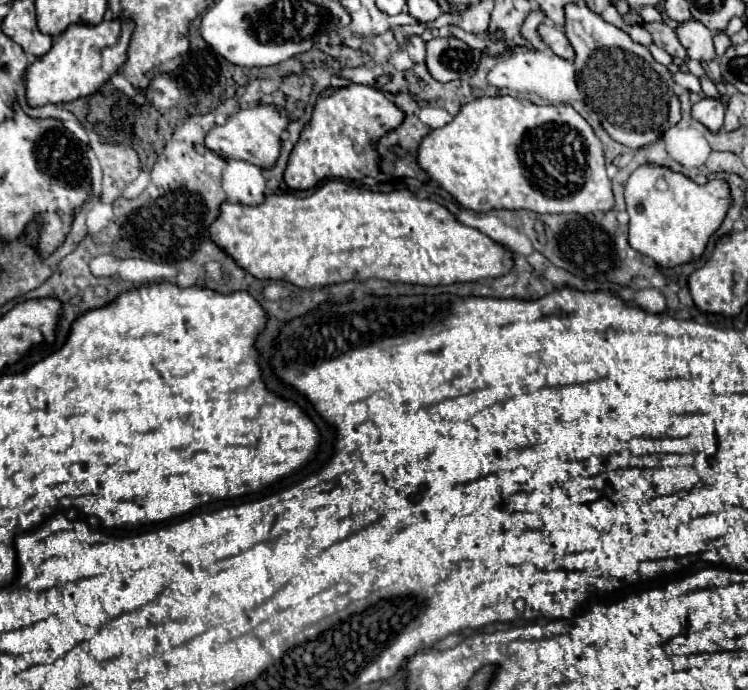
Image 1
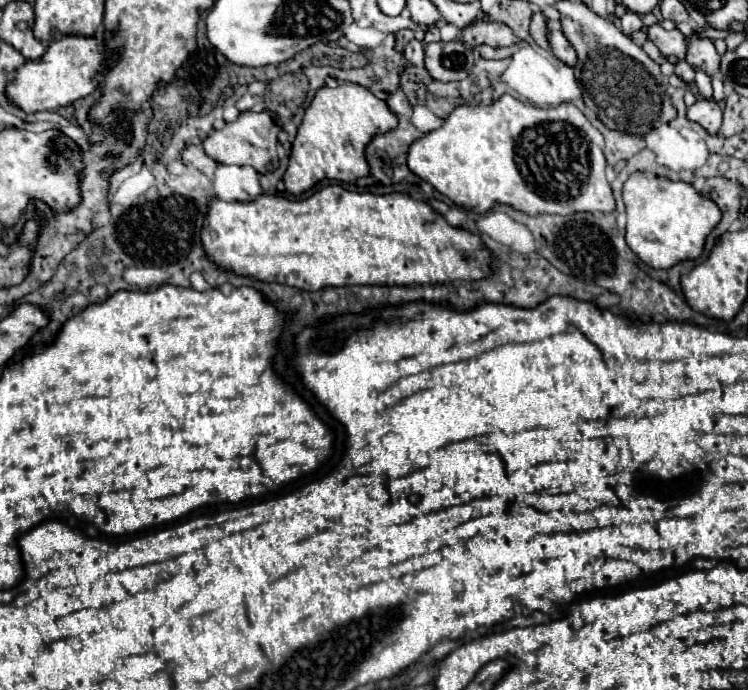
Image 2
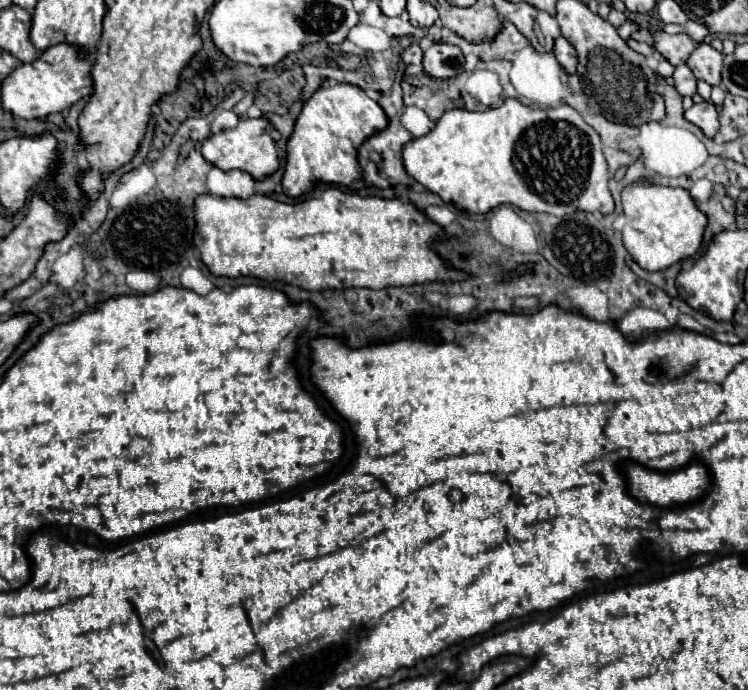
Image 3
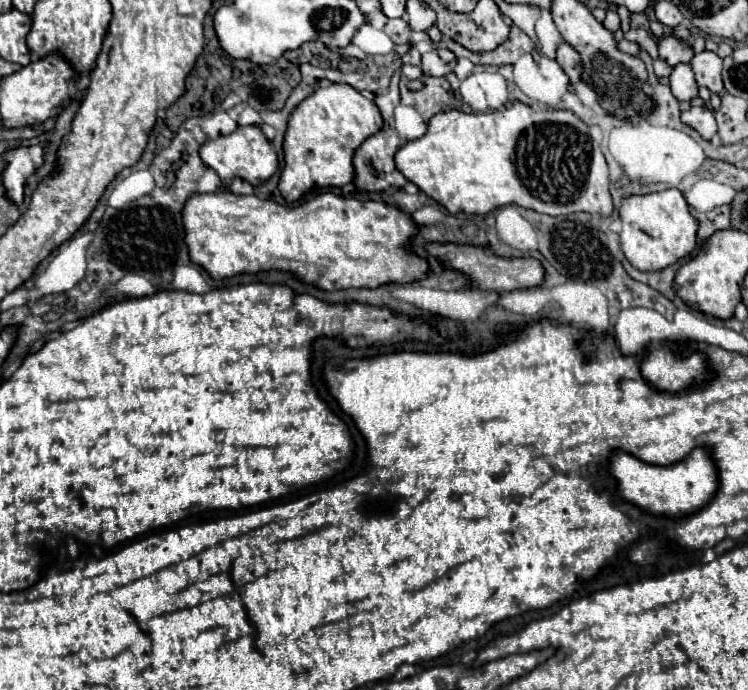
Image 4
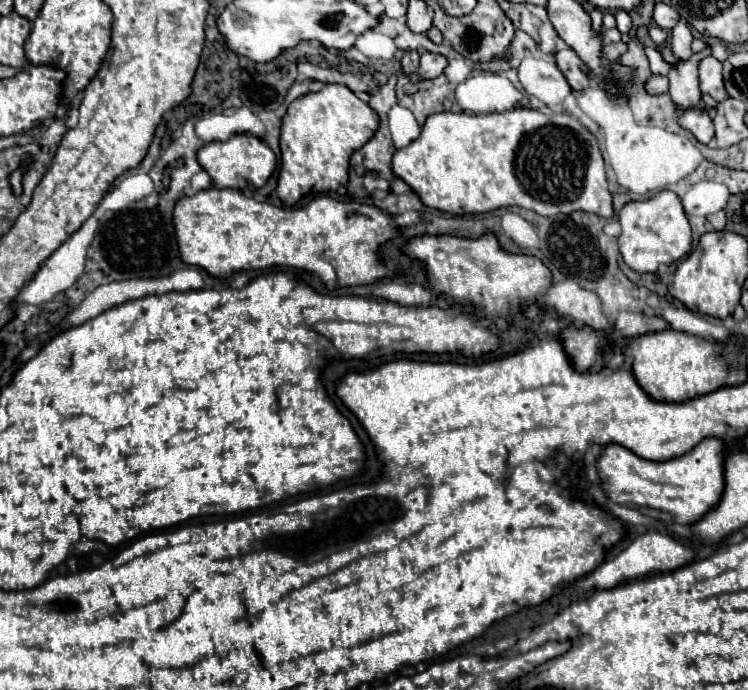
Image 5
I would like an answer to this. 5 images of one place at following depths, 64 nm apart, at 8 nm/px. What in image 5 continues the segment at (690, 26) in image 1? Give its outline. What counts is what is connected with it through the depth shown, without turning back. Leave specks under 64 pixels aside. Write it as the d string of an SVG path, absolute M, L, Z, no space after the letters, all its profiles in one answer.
M706 56L698 64L698 72L700 72L702 92L710 94L716 102L722 102L728 96L722 82L722 62L716 60L714 56Z

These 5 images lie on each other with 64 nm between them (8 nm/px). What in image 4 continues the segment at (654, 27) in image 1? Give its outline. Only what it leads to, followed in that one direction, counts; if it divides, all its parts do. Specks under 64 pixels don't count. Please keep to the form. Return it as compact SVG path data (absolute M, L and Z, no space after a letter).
M664 34L660 38L660 58L666 60L670 66L676 66L680 62L690 62L694 56L692 46L686 40L680 40L672 34Z

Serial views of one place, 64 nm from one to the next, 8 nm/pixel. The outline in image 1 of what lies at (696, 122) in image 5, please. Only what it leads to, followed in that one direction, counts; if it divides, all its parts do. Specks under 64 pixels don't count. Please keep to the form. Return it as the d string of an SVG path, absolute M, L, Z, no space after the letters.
M702 98L692 106L692 116L708 130L718 132L724 124L724 104L718 98Z

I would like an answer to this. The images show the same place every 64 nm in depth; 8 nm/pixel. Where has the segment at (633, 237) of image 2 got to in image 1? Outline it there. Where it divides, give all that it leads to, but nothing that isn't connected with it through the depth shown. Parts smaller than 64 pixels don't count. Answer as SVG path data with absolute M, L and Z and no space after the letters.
M642 164L636 168L626 182L624 196L626 210L630 214L630 246L652 258L662 268L674 268L698 260L708 244L708 238L720 228L724 216L728 214L728 204L732 204L726 180L696 184L682 172L674 172L660 164Z

